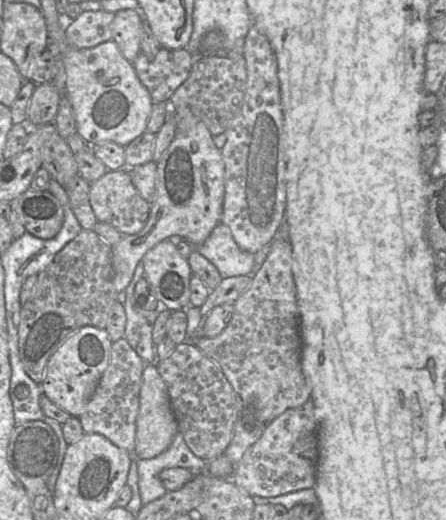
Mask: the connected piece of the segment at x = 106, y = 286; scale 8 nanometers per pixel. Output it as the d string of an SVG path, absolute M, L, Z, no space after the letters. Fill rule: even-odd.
M84 229L37 275L37 282L31 290L30 299L20 307L17 326L19 357L26 374L35 383L40 384L43 381L50 357L75 331L83 326L105 329L111 308L118 299L113 278L112 246L94 230Z

